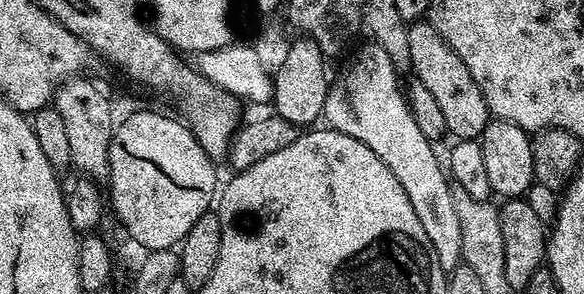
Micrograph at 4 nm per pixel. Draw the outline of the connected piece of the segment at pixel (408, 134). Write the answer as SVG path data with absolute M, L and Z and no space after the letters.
M365 42L366 44L362 46L357 52L357 57L342 70L338 76L334 75L332 77L331 83L329 85L329 93L327 94L327 102L325 103L325 111L323 113L323 120L328 127L332 128L334 132L342 132L347 134L351 138L355 138L359 142L363 142L363 146L367 146L370 150L375 150L375 154L379 154L379 162L383 162L383 166L387 166L387 170L391 170L391 174L395 174L395 179L399 181L399 186L403 186L403 194L407 194L407 198L411 202L411 210L415 210L415 214L419 217L419 222L423 225L423 231L427 233L427 238L431 242L431 246L435 250L435 254L439 258L439 266L443 271L448 274L457 267L458 264L462 263L461 256L461 245L462 245L462 233L459 228L459 216L456 213L456 208L453 205L454 201L454 191L451 189L450 179L447 177L446 169L437 161L437 152L435 149L434 141L428 140L423 134L423 130L419 130L418 124L415 123L415 118L411 114L409 109L409 102L406 93L403 91L403 84L401 88L401 80L399 77L399 69L393 65L391 58L387 58L387 50L383 50L383 46L374 44L372 42Z

